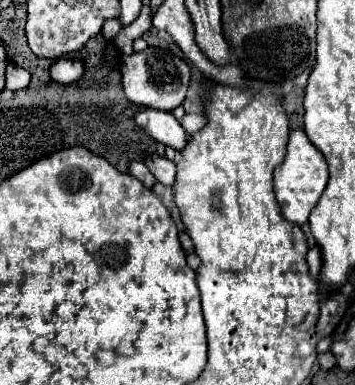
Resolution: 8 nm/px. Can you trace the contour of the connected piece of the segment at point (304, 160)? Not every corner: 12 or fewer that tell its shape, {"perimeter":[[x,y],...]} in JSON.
{"perimeter":[[291,131],[275,169],[285,219],[307,223],[327,185],[325,157]]}

